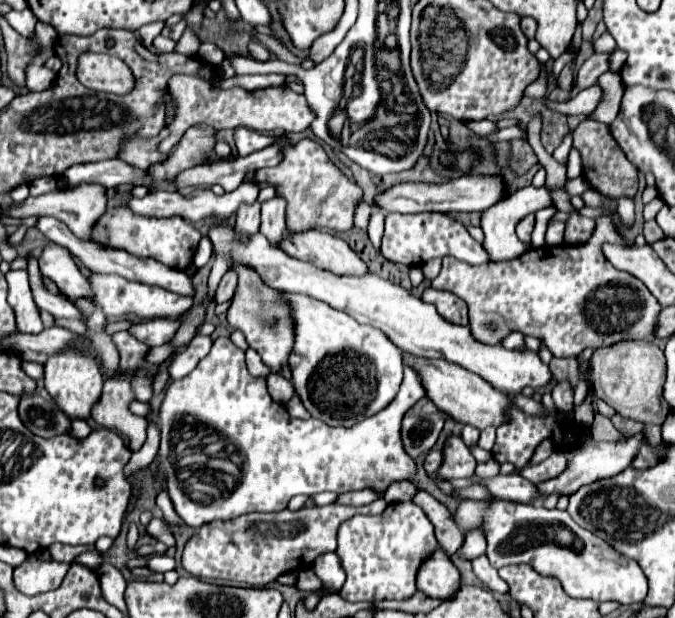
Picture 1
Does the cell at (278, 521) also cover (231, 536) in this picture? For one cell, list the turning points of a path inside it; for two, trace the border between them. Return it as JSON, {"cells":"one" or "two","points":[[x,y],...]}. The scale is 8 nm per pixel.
{"cells":"one","points":[[237,537]]}

